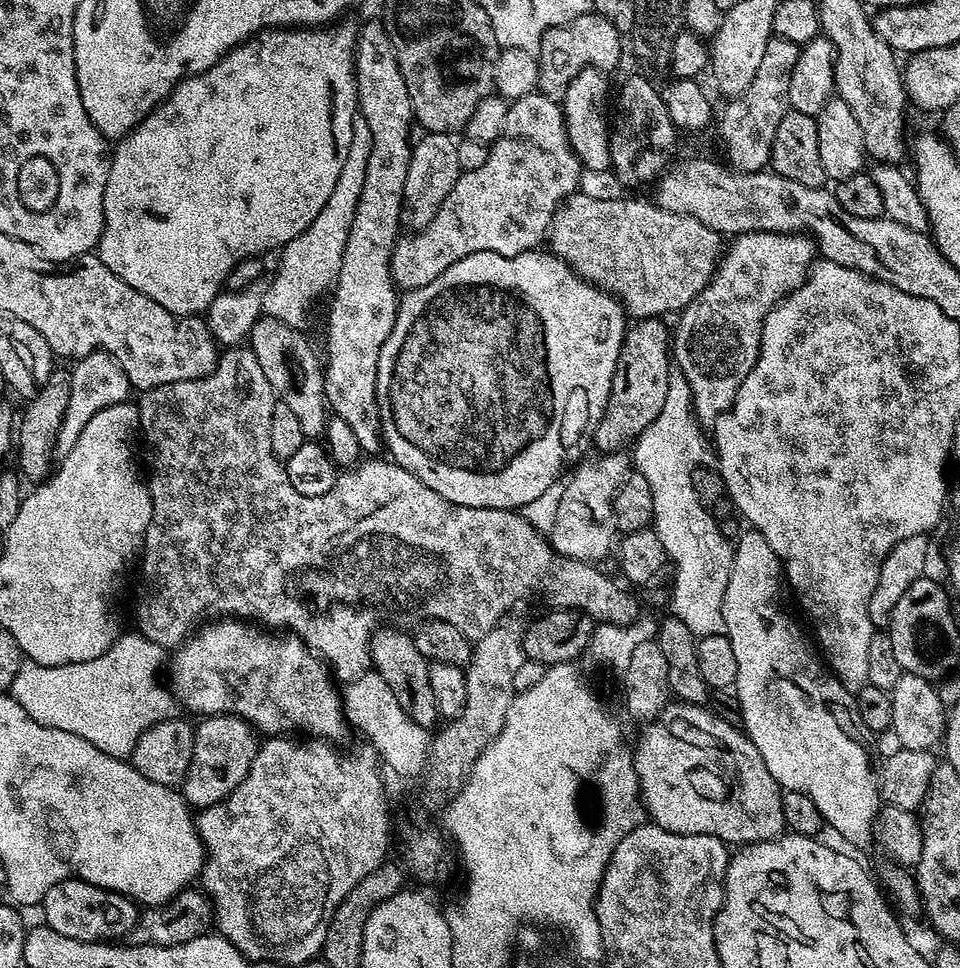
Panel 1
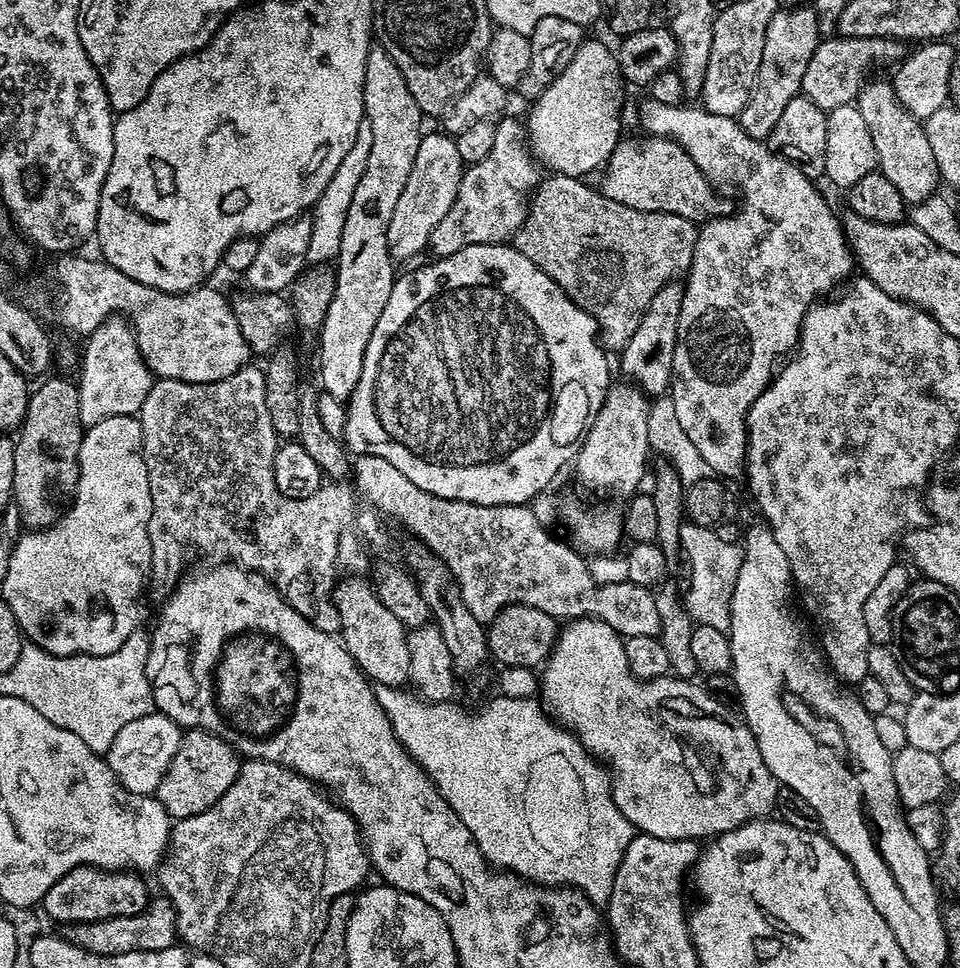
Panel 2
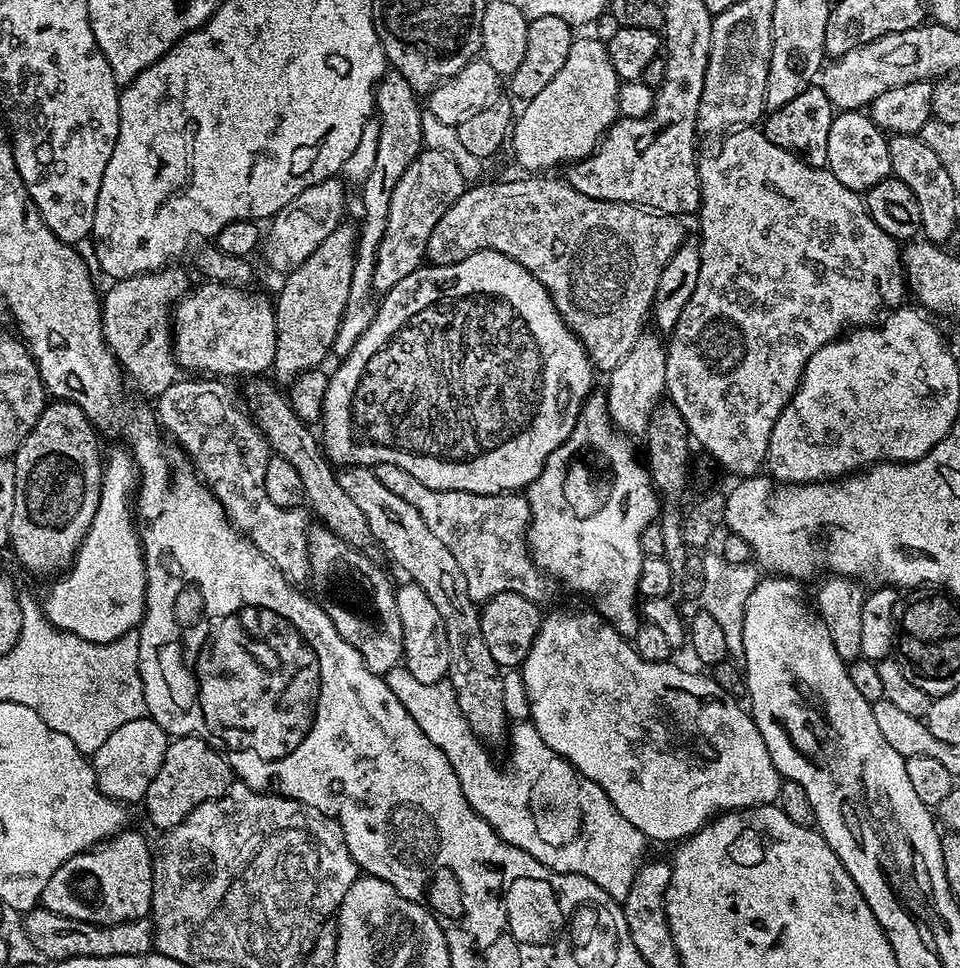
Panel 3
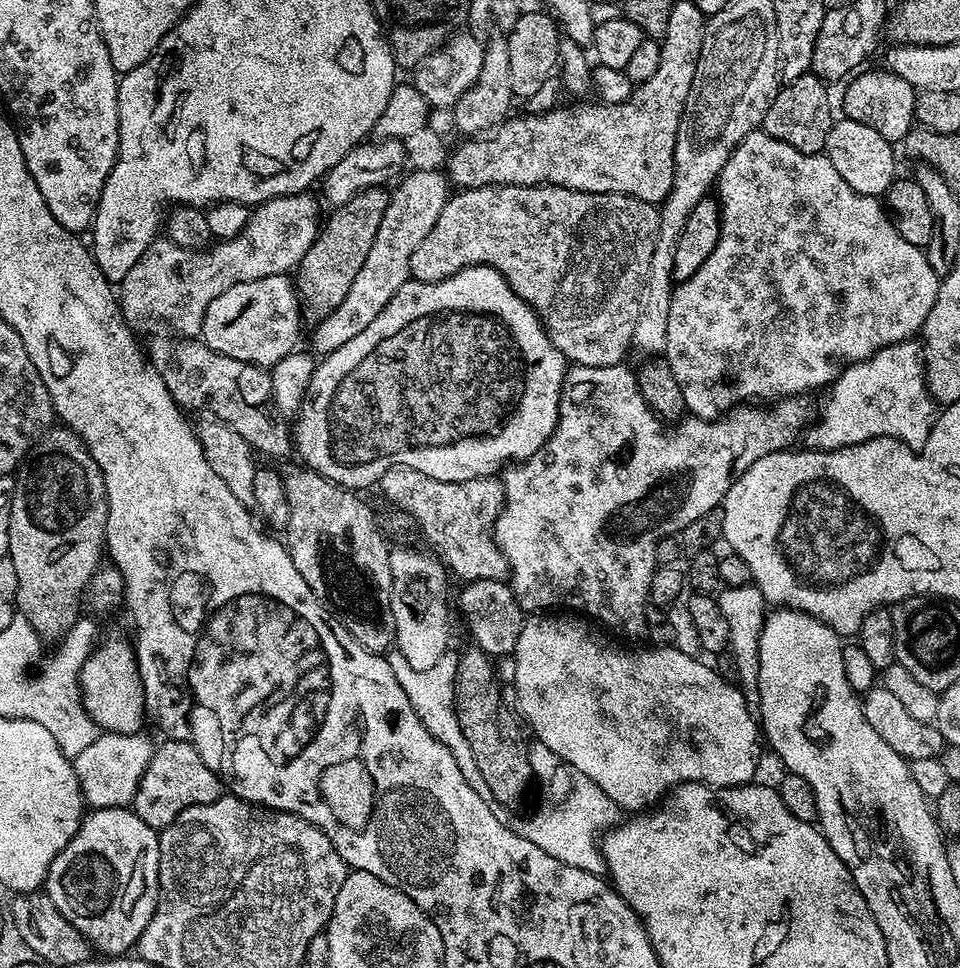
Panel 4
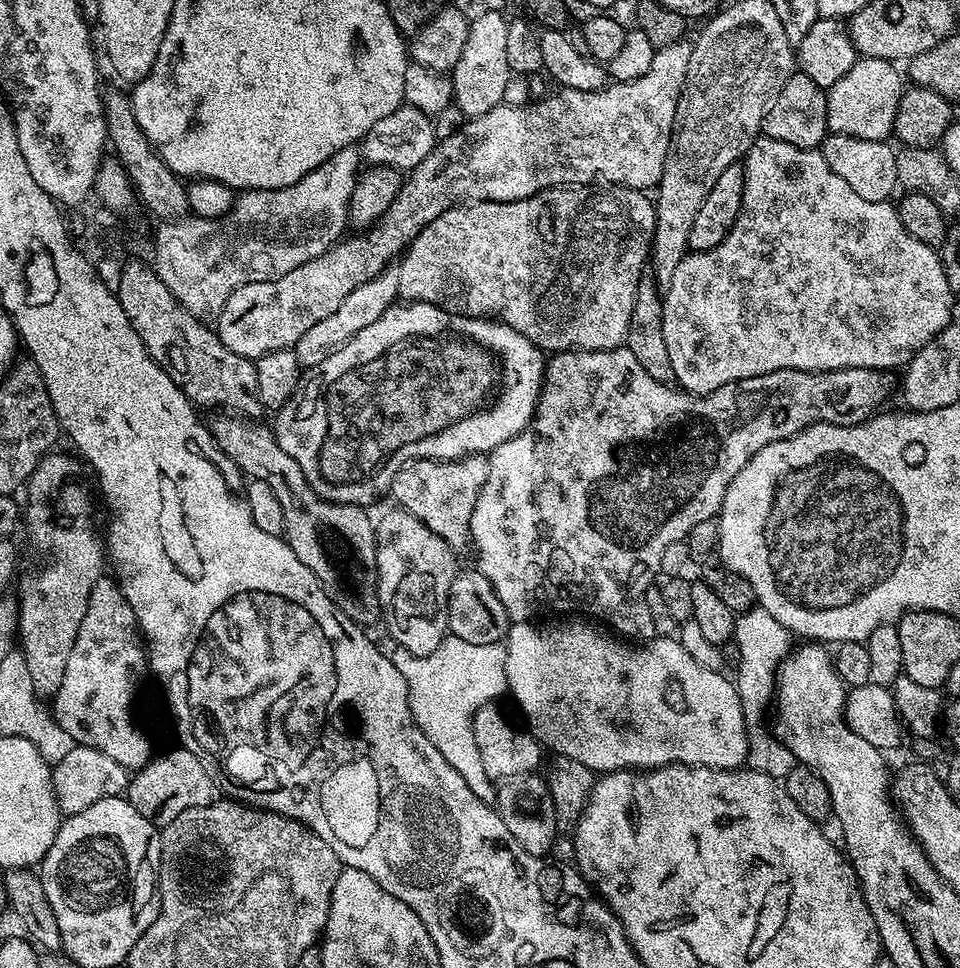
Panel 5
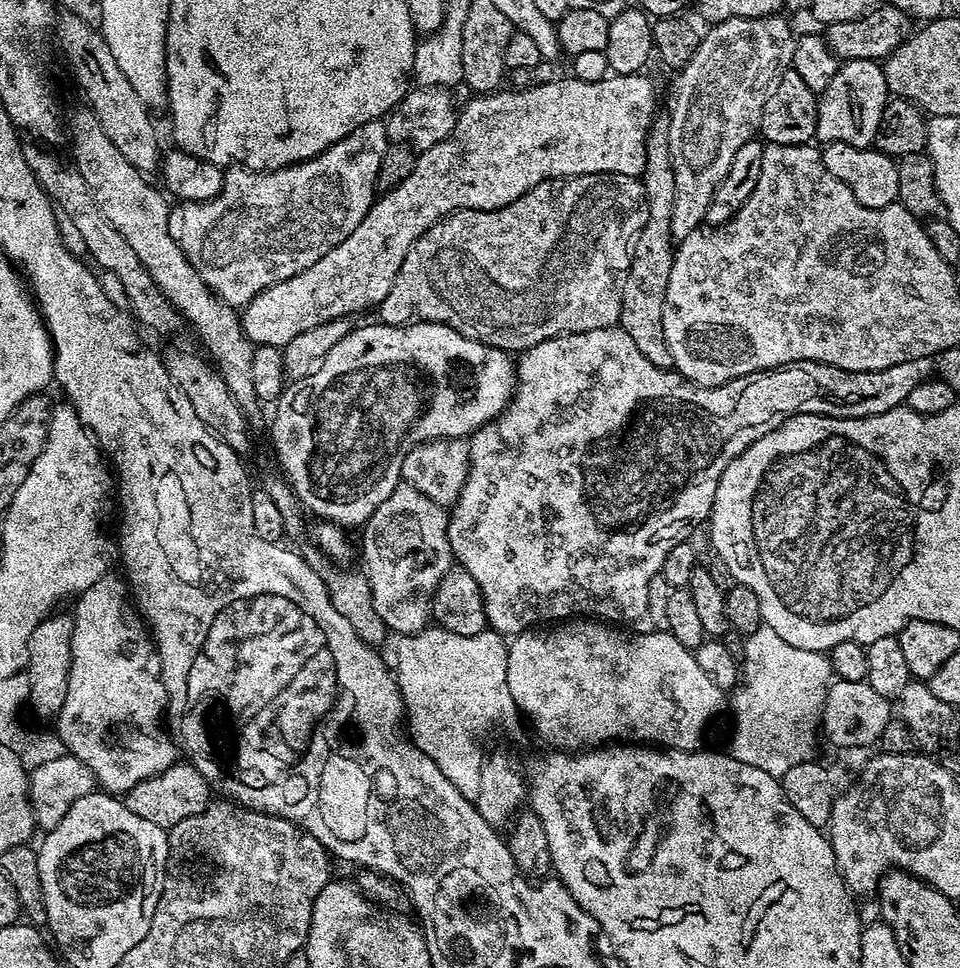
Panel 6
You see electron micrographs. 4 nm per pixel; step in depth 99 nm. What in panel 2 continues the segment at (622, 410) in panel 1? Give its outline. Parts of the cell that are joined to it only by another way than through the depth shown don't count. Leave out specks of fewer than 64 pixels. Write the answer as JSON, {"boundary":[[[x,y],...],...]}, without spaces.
{"boundary":[[[673,278],[662,286],[650,298],[650,306],[646,306],[646,314],[642,314],[642,322],[638,322],[638,330],[634,330],[634,338],[626,342],[624,351],[619,353],[620,368],[627,379],[649,398],[663,396],[669,391],[674,366],[674,346],[678,342],[678,318],[682,314],[682,298],[684,284]]]}

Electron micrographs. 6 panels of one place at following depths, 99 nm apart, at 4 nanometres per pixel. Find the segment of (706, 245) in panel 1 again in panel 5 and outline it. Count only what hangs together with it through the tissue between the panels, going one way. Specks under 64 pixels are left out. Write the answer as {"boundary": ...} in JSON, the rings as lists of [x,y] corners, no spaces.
{"boundary":[[[577,184],[547,188],[530,198],[514,202],[494,202],[493,200],[474,200],[467,204],[455,204],[450,210],[438,214],[434,222],[422,229],[406,251],[399,257],[398,274],[399,299],[417,304],[433,304],[447,312],[459,312],[466,316],[499,318],[509,324],[518,334],[530,338],[537,348],[548,354],[557,352],[597,352],[621,347],[627,341],[630,314],[634,314],[634,298],[638,294],[638,282],[645,275],[646,265],[652,251],[652,235],[656,229],[656,206],[653,197],[639,188],[617,188],[615,186],[593,186]]]}

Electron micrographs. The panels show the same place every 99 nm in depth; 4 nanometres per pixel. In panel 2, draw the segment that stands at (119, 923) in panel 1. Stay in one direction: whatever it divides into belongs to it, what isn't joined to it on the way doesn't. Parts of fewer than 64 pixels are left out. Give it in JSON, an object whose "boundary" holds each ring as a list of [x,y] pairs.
{"boundary":[[[91,866],[75,868],[50,886],[44,895],[42,909],[50,919],[70,924],[138,914],[150,899],[147,886],[140,880],[143,879],[131,870],[105,870]]]}

